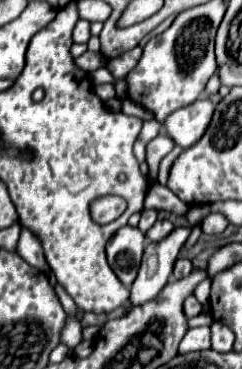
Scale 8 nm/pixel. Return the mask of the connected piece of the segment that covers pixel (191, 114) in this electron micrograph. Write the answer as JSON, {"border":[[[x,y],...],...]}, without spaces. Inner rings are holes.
{"border":[[[199,98],[195,104],[173,112],[165,120],[167,134],[175,140],[177,146],[191,148],[205,134],[205,128],[209,126],[209,120],[213,118],[213,108],[215,104],[211,100]]]}

